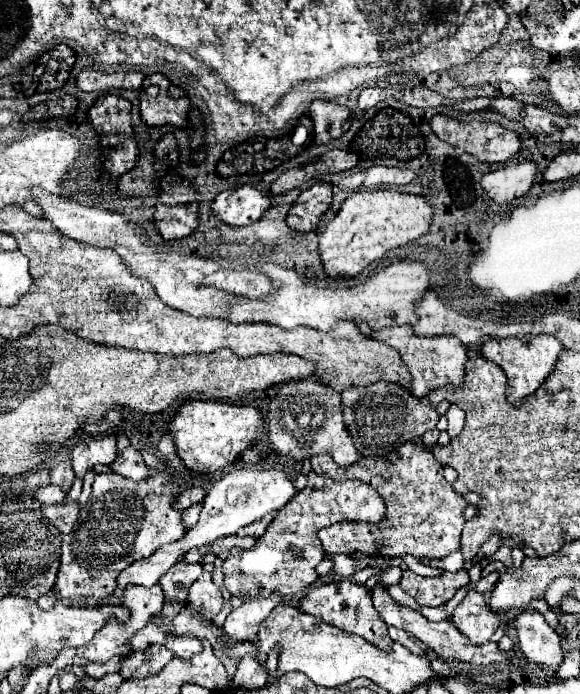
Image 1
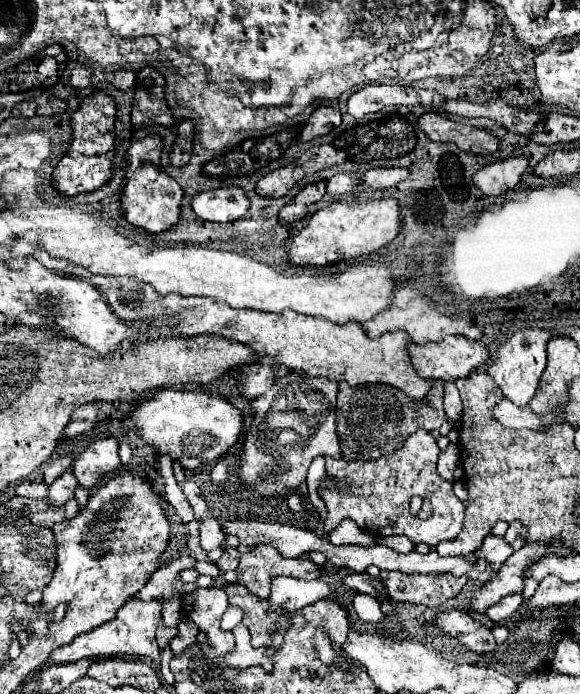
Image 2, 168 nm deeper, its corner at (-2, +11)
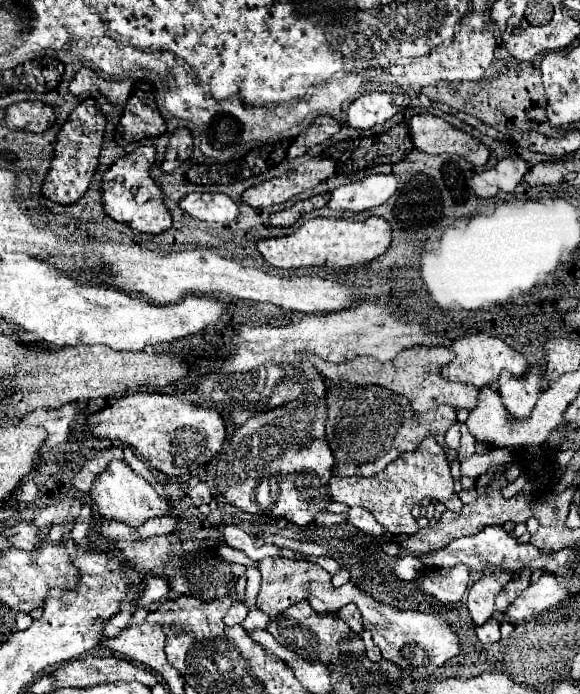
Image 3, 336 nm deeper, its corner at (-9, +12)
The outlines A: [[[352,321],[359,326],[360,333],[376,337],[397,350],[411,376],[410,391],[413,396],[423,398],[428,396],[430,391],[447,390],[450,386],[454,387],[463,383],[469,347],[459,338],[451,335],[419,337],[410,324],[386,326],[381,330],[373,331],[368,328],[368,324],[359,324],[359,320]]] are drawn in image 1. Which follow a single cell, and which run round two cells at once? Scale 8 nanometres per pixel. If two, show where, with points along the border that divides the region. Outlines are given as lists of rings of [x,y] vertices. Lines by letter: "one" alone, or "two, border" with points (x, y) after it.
A: one

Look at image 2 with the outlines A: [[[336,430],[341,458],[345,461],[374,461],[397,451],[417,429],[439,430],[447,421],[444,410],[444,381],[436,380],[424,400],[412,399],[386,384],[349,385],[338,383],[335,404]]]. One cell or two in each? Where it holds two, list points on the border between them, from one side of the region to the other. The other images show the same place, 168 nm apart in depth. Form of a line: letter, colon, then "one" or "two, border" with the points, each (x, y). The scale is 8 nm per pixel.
A: one

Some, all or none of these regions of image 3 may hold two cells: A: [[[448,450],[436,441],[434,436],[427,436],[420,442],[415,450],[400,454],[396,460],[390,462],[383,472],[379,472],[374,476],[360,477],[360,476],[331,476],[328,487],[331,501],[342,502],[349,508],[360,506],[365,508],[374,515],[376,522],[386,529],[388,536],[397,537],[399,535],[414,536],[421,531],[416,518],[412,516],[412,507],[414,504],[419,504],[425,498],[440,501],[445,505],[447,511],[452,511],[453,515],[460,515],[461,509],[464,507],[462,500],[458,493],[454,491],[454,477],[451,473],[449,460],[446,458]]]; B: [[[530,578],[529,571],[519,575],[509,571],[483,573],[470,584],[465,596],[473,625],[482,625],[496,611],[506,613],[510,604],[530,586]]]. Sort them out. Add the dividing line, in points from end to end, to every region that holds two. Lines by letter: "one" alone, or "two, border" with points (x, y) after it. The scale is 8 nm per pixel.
A: one
B: two, border (514, 575), (494, 598), (494, 606), (497, 610)

